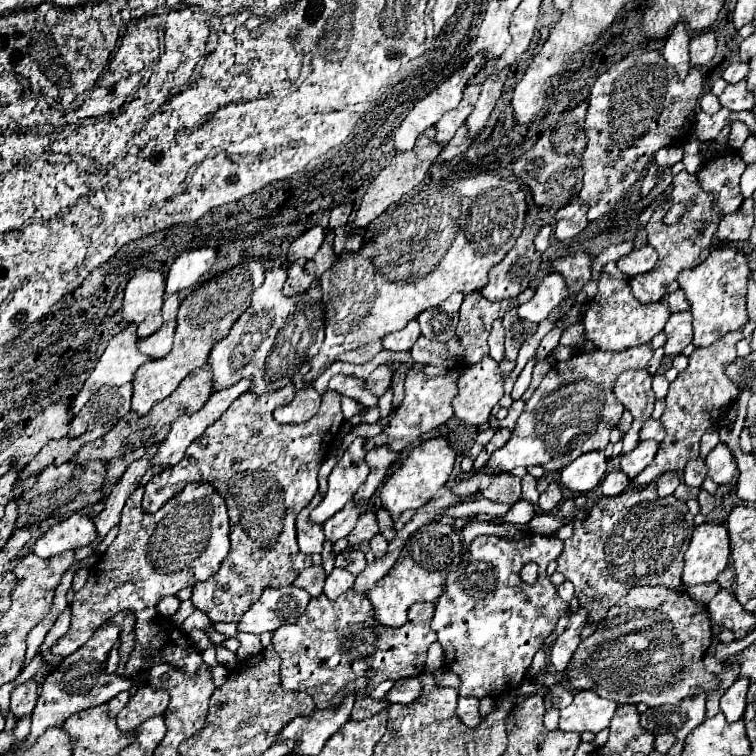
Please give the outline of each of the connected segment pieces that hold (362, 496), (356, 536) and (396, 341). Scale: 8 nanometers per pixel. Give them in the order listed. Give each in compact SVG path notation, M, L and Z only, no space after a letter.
M375 447L367 453L367 465L371 467L369 477L365 479L365 483L359 487L359 491L355 493L355 501L367 501L373 497L373 493L381 487L381 483L385 481L385 477L389 475L391 465L399 459L399 453L393 453L389 447Z
M367 511L367 513L363 513L361 517L359 517L359 521L357 521L357 525L355 525L355 529L349 533L349 543L351 545L357 545L357 543L361 543L361 541L367 541L367 539L371 539L373 535L377 535L379 533L379 527L377 527L377 517L375 517L375 513L373 511Z
M413 319L411 323L407 323L405 329L385 335L381 343L383 343L383 349L387 349L387 351L409 351L419 335L421 335L419 323Z

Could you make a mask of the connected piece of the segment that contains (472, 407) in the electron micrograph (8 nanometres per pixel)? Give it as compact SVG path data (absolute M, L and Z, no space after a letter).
M485 355L479 363L465 367L459 377L459 393L453 399L455 417L469 425L483 425L501 397L503 377L499 363Z

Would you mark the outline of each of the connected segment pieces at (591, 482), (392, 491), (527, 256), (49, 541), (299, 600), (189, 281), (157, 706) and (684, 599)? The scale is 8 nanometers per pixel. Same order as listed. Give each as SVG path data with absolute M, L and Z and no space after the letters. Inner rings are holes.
M603 451L583 453L575 463L561 471L561 483L577 493L587 493L597 487L607 471L607 457Z
M443 437L423 441L419 447L415 447L399 463L399 471L393 471L393 475L387 477L381 489L381 503L391 513L393 521L397 521L403 511L419 509L427 501L431 501L437 495L437 491L449 481L453 465L455 465L455 451L449 447L449 443Z
M527 225L517 239L515 247L505 255L505 259L489 271L489 283L481 293L489 301L503 301L517 297L527 287L535 287L541 269L541 253L535 249L533 239L541 227Z
M75 513L69 519L53 525L49 531L45 531L37 539L33 553L49 559L53 555L59 555L61 551L85 547L85 545L93 543L95 537L97 537L97 531L95 531L91 517Z
M293 585L267 589L259 601L253 603L251 609L241 617L239 631L261 635L265 631L279 629L283 623L295 623L295 619L303 615L309 599L311 597L307 591Z
M201 247L181 253L167 275L167 295L191 287L205 271L215 263L217 251L213 247Z
M143 685L137 689L135 695L131 695L125 709L121 709L121 713L117 715L117 725L123 733L129 733L149 717L163 715L163 711L167 709L167 703L169 703L167 691L151 689L151 685Z
M659 585L635 587L607 611L607 617L597 625L597 631L581 641L567 667L567 679L571 689L595 691L599 697L615 701L617 705L677 705L701 687L707 689L707 695L713 693L719 683L719 679L705 671L703 665L711 639L711 619L703 603L697 603L685 591L671 591ZM605 631L637 633L629 633L617 641L605 641Z

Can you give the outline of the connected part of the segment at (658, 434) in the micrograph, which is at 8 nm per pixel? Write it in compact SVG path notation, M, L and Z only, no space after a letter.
M649 419L649 421L643 425L639 437L641 437L641 441L653 439L653 441L659 443L659 441L665 437L665 429L663 429L663 425L661 425L657 419Z

